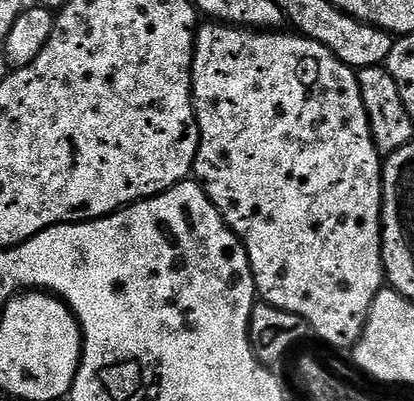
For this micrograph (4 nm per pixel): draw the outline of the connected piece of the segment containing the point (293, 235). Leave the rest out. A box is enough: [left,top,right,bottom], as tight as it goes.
[190,21,384,348]

